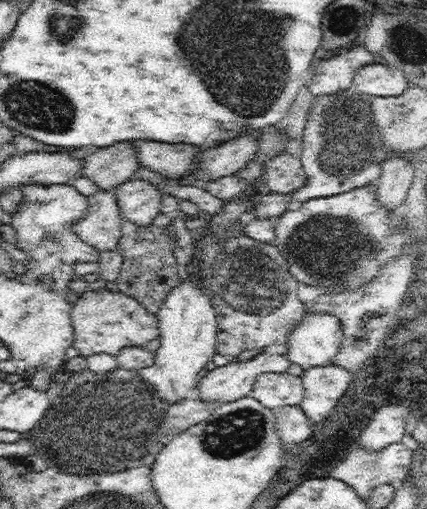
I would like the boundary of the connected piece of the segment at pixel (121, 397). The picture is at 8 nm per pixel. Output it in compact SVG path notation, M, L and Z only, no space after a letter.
M119 365L112 372L96 374L86 368L70 375L65 386L57 396L51 397L50 406L44 412L44 418L34 426L33 440L38 452L46 458L48 466L54 465L62 471L76 474L104 474L126 470L126 466L150 465L155 461L168 438L165 437L163 420L169 403L162 400L158 393L139 375L138 369L128 370Z

